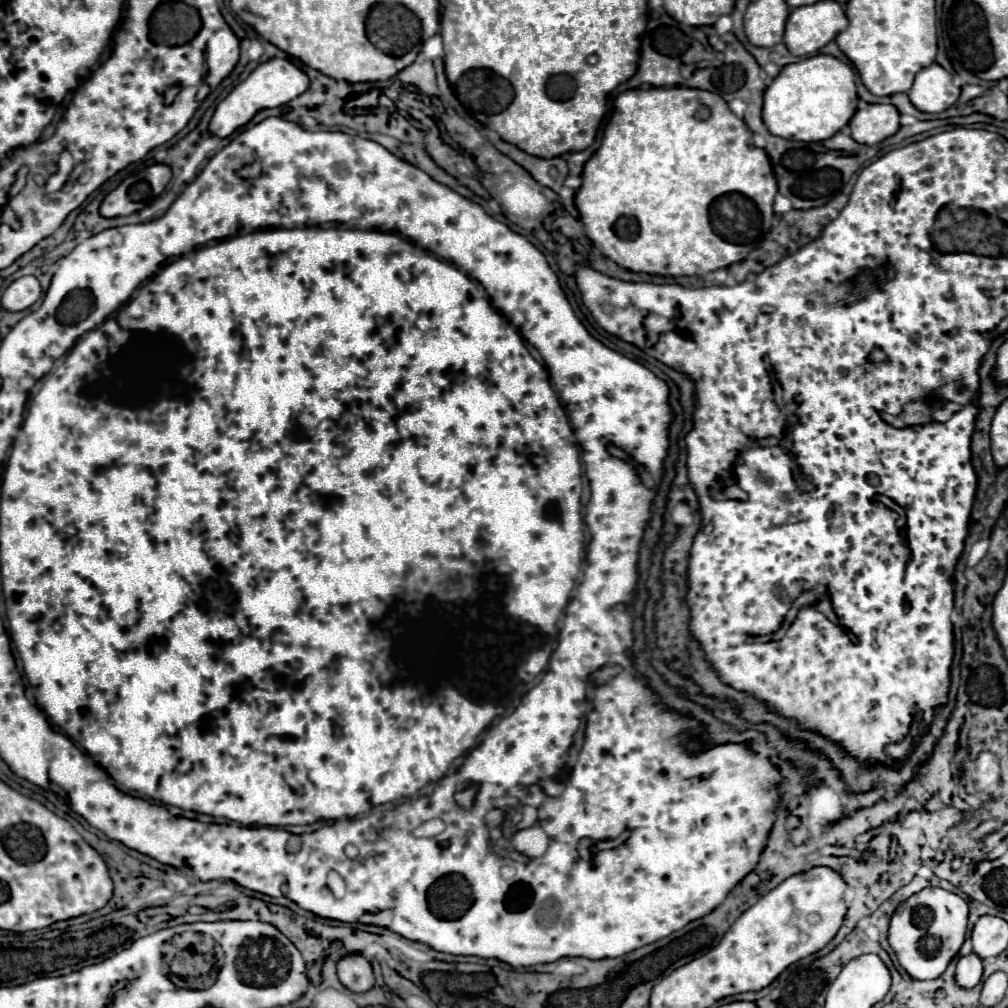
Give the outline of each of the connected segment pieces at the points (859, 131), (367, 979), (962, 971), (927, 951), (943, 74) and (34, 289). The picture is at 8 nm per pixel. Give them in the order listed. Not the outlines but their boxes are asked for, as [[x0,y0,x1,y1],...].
[[849,100,899,145],[337,953,375,993],[955,953,983,989],[889,887,967,981],[907,63,959,113],[1,277,41,311]]

